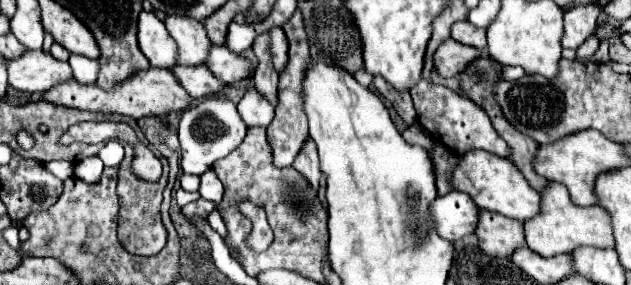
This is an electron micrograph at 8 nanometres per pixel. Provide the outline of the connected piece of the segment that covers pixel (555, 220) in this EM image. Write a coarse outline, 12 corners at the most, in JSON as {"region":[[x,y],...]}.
{"region":[[550,182],[526,244],[540,256],[614,248],[600,206]]}

